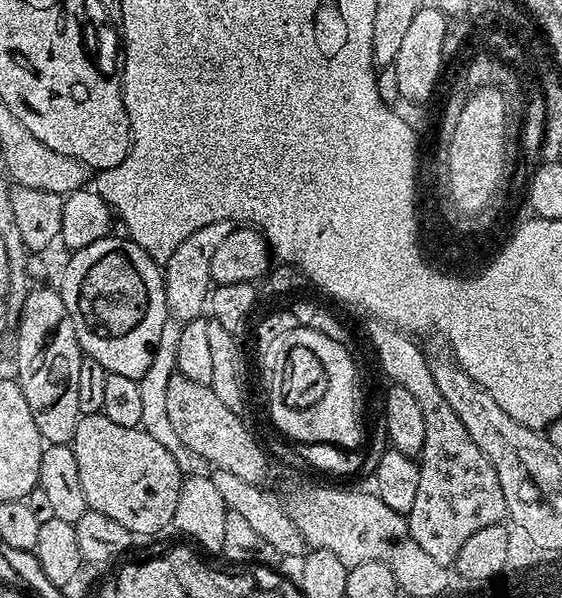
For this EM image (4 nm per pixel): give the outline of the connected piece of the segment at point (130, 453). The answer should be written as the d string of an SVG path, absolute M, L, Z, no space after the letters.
M102 414L81 416L70 446L74 450L74 459L78 461L82 494L86 494L86 502L91 511L106 514L106 518L114 518L114 522L122 522L122 526L126 526L126 530L137 537L152 536L172 524L180 497L182 473L170 450L154 442L154 438L150 438L150 434L146 434L143 428L117 426Z

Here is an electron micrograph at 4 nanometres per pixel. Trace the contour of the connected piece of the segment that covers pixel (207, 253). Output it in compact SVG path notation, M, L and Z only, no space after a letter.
M233 221L210 222L210 226L202 226L202 230L194 230L186 242L170 254L170 258L163 265L164 289L166 290L166 302L168 303L168 315L173 321L199 320L205 315L206 305L210 300L210 289L214 281L210 262L214 258L214 250L222 246L225 238L230 238L234 224Z

